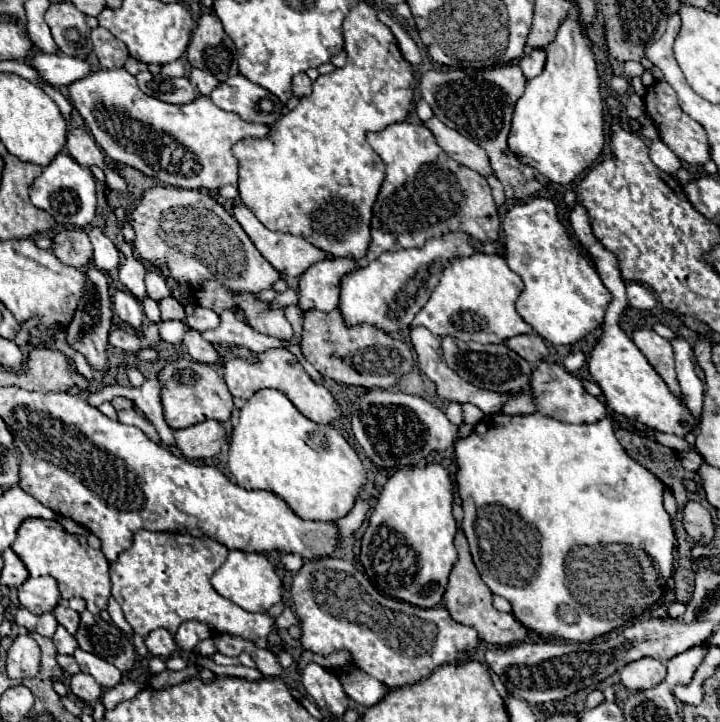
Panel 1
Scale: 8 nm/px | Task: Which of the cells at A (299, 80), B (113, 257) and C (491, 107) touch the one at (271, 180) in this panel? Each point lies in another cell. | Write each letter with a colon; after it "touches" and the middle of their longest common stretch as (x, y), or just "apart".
A: touches (310, 93)
B: apart
C: touches (417, 85)

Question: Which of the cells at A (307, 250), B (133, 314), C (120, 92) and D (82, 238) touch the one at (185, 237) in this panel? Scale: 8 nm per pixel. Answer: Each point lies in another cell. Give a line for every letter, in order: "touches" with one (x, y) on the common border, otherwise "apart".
A: touches (253, 242)
B: apart
C: touches (186, 188)
D: apart

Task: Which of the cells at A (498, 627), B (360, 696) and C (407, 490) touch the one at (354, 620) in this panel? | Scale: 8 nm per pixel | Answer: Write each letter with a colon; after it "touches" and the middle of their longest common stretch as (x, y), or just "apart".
A: touches (461, 623)
B: touches (372, 676)
C: touches (397, 598)

